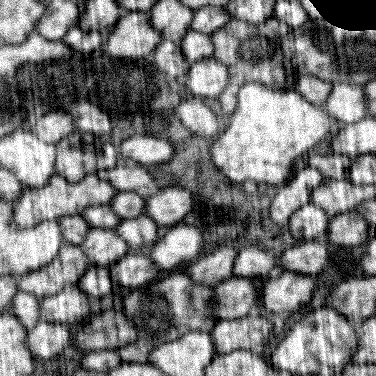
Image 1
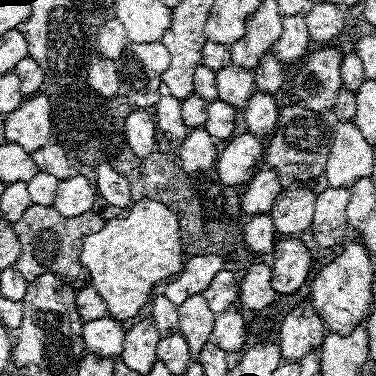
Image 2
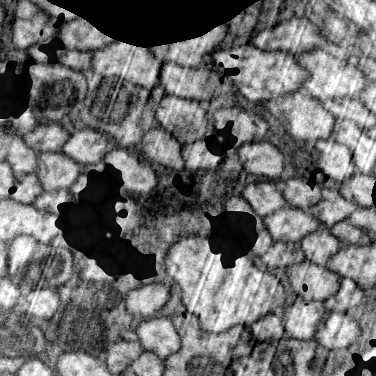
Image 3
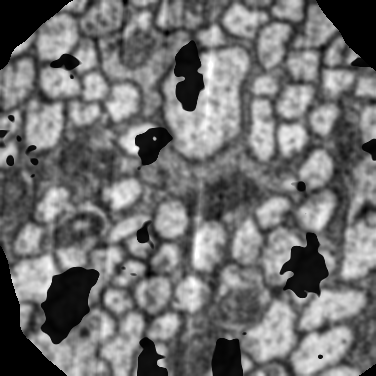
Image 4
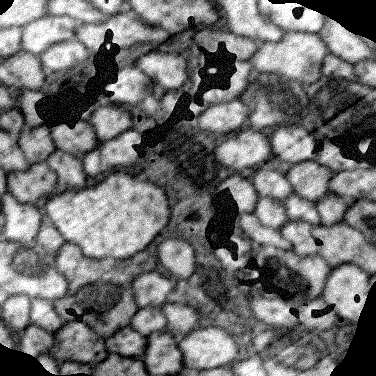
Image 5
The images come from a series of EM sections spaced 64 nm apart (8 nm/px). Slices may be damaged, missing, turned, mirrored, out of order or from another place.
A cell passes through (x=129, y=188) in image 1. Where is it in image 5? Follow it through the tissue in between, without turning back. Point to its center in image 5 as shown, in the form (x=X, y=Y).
(x=257, y=233)

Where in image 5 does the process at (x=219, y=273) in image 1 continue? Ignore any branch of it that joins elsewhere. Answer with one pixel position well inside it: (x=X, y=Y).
(x=231, y=118)

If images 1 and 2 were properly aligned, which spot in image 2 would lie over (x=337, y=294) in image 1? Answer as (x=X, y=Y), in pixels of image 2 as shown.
(x=296, y=321)

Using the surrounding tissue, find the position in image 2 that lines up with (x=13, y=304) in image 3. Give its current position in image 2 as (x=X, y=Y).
(x=99, y=44)

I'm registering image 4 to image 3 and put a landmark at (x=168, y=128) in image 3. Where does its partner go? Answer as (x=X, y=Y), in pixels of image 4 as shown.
(x=269, y=250)

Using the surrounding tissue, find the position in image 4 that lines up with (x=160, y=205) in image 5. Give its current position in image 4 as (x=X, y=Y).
(x=190, y=152)

